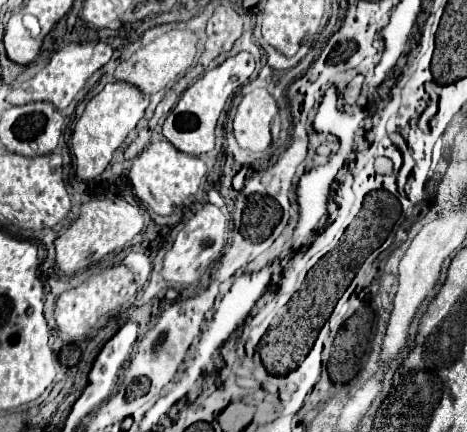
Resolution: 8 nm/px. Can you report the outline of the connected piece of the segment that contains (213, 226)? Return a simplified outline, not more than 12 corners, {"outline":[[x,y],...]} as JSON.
{"outline":[[205,204],[163,258],[167,282],[195,284],[221,256],[229,218]]}

